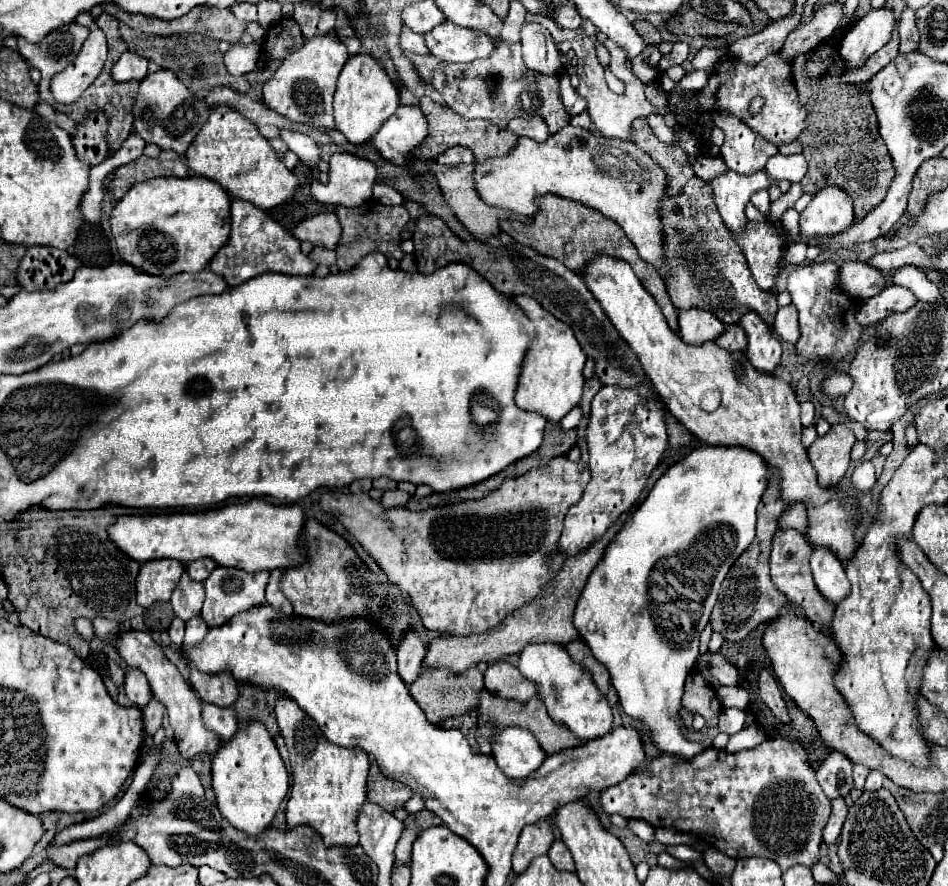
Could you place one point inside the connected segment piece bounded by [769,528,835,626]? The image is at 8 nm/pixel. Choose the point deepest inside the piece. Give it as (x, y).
(789, 560)

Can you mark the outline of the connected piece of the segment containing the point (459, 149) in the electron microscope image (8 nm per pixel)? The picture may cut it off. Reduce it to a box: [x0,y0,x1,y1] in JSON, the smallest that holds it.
[437,146,475,166]

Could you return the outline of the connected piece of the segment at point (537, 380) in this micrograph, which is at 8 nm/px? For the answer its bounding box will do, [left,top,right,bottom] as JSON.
[513,294,587,422]

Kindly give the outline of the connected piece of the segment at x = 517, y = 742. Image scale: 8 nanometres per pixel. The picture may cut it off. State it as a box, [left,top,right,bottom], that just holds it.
[485,728,547,780]

